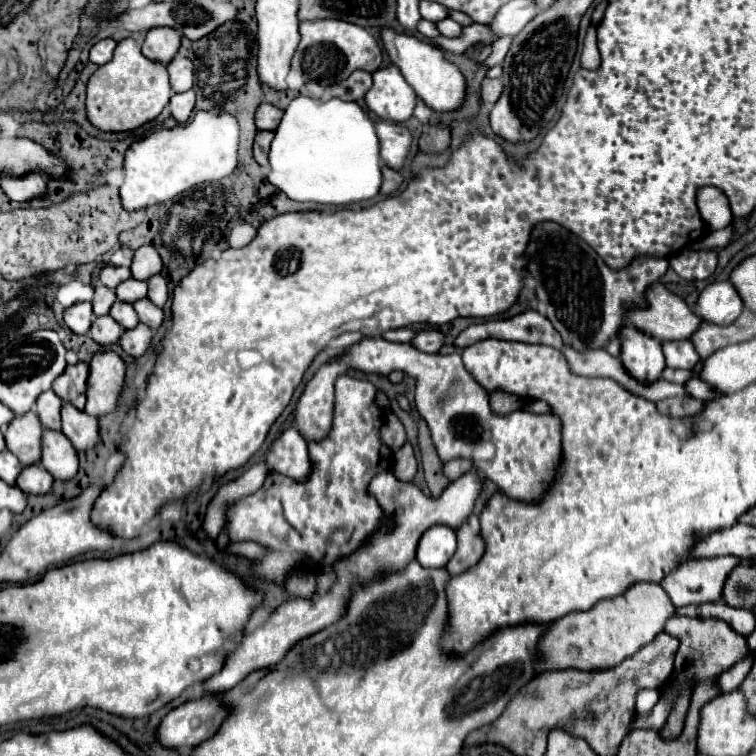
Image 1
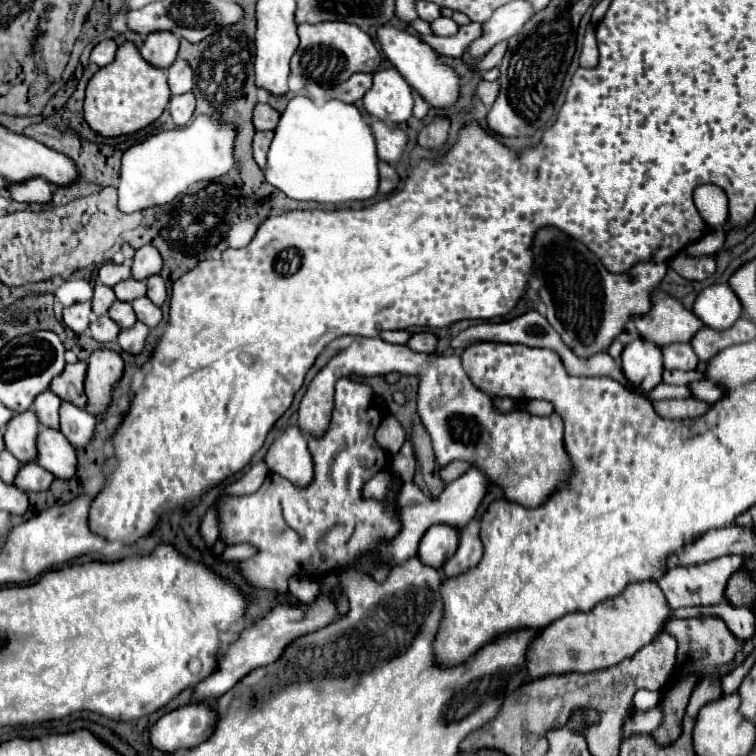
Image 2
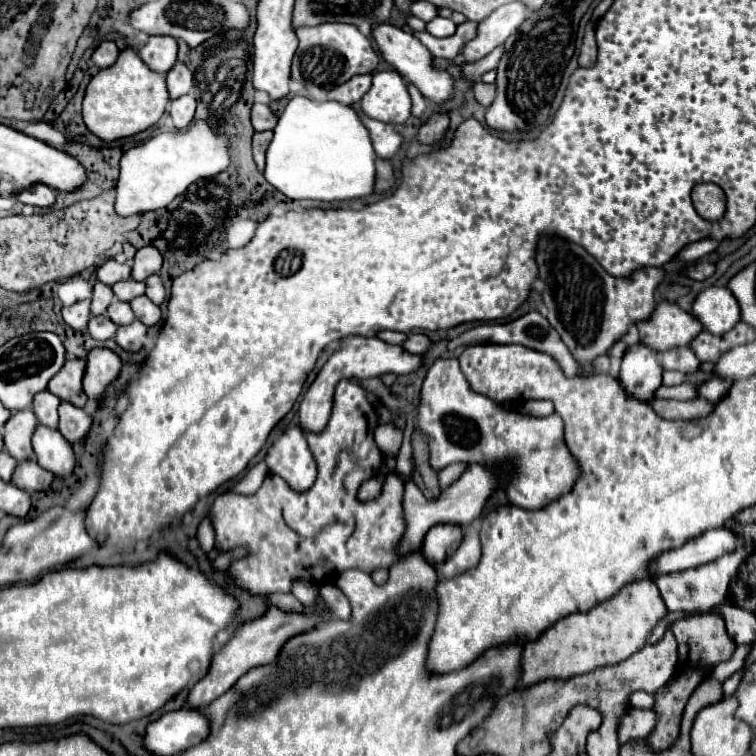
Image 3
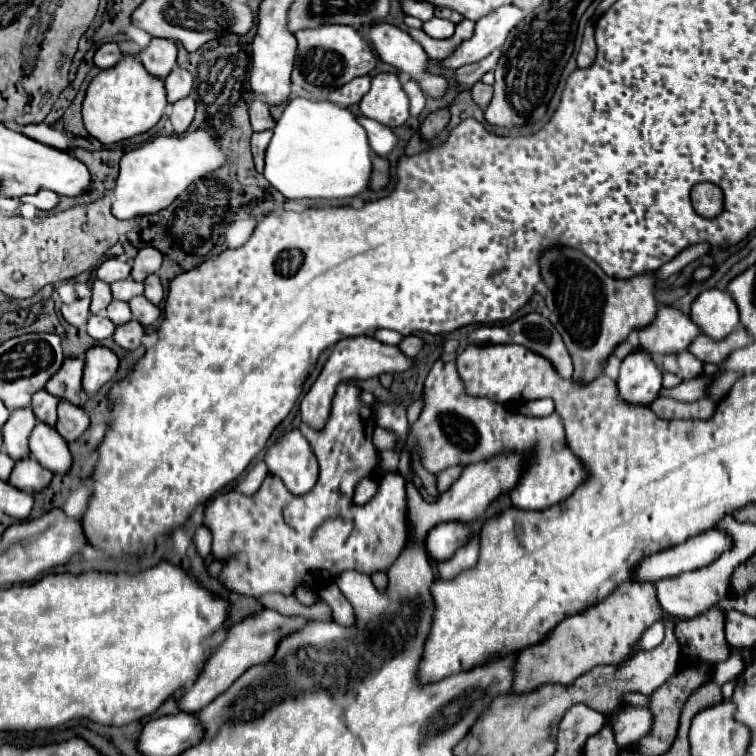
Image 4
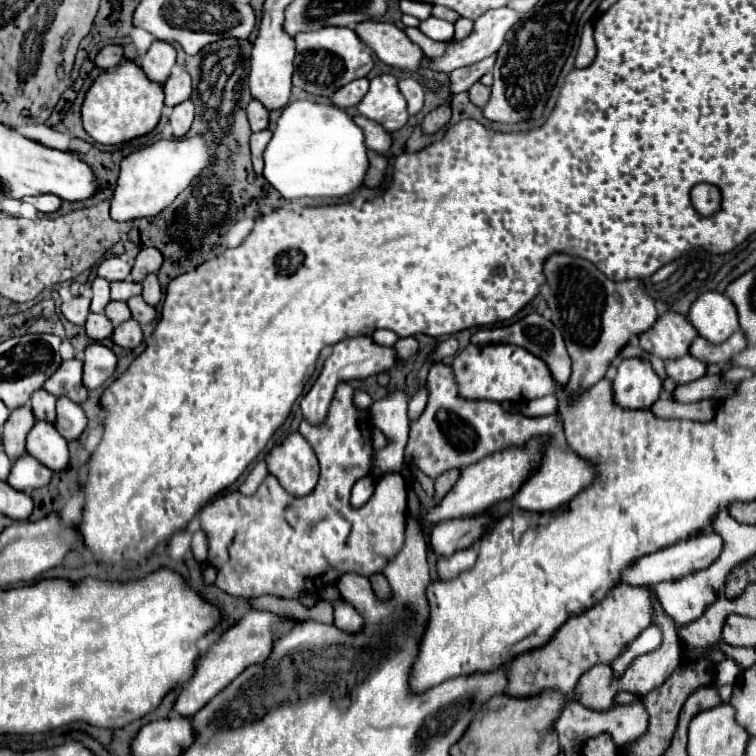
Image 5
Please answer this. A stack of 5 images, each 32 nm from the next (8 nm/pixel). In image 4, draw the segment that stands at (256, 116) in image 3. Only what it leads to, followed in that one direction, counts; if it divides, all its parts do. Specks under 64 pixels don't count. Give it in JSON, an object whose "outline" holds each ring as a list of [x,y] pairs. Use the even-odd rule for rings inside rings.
{"outline":[[[254,100],[250,104],[250,122],[252,122],[252,130],[254,132],[262,132],[262,130],[272,130],[276,120],[272,118],[270,114],[270,108],[268,104],[260,102],[260,100]]]}

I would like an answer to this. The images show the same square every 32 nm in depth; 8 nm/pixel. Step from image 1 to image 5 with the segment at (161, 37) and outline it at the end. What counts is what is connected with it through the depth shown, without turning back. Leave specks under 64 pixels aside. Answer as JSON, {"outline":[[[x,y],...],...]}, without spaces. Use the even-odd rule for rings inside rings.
{"outline":[[[154,40],[144,56],[140,56],[140,66],[146,76],[154,82],[164,84],[176,64],[176,48],[170,42]]]}

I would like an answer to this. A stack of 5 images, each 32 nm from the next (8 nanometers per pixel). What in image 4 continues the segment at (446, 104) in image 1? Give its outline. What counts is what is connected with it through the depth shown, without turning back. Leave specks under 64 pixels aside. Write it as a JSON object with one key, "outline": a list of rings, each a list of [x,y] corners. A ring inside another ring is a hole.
{"outline":[[[380,22],[380,24],[372,24],[366,32],[368,42],[372,44],[374,52],[378,54],[378,58],[390,66],[394,66],[398,72],[406,74],[410,80],[414,80],[424,94],[428,94],[430,98],[442,98],[448,90],[448,80],[442,74],[432,74],[428,72],[428,54],[424,54],[424,48],[420,48],[420,44],[416,44],[416,40],[412,40],[412,36],[404,30],[400,30],[398,26]]]}

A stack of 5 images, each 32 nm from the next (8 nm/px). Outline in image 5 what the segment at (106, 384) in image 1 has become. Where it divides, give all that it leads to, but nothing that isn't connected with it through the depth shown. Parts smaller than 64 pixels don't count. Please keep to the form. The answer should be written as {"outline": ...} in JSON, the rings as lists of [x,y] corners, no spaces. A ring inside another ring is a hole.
{"outline":[[[92,344],[84,350],[84,386],[88,392],[102,386],[116,370],[116,356],[102,344]]]}

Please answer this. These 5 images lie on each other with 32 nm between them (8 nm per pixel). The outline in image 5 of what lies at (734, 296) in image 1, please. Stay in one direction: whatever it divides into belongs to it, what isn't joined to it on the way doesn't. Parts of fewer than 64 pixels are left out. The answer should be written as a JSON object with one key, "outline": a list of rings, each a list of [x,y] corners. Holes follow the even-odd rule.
{"outline":[[[716,290],[704,292],[696,298],[688,312],[688,320],[696,326],[698,334],[712,344],[724,342],[732,332],[740,328],[736,306],[726,294]]]}

